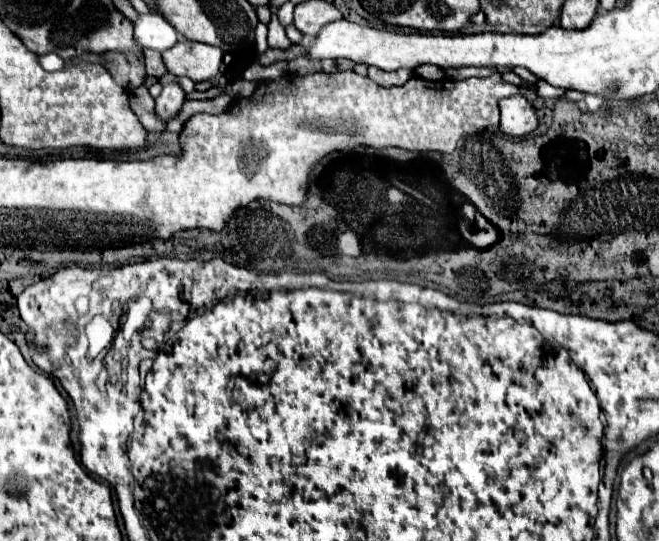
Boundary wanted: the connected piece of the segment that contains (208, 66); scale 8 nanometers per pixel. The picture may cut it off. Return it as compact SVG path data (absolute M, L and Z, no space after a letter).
M181 39L175 47L163 51L163 61L171 75L185 75L193 81L207 81L219 73L223 51L207 43Z

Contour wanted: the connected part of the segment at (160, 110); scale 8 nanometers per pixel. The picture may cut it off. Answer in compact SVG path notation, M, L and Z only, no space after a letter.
M169 83L163 87L161 95L155 99L155 111L165 121L169 117L175 117L185 101L185 91L179 83Z

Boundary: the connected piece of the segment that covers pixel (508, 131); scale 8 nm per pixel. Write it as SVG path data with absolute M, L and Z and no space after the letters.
M519 93L515 97L501 99L499 109L499 131L505 136L523 137L537 127L533 105Z

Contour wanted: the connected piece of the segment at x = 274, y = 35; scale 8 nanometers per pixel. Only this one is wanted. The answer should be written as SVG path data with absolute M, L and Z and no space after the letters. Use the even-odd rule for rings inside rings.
M278 8L272 13L271 21L268 24L268 45L270 48L287 49L291 46L291 42L286 37L285 29L281 26L278 16Z

